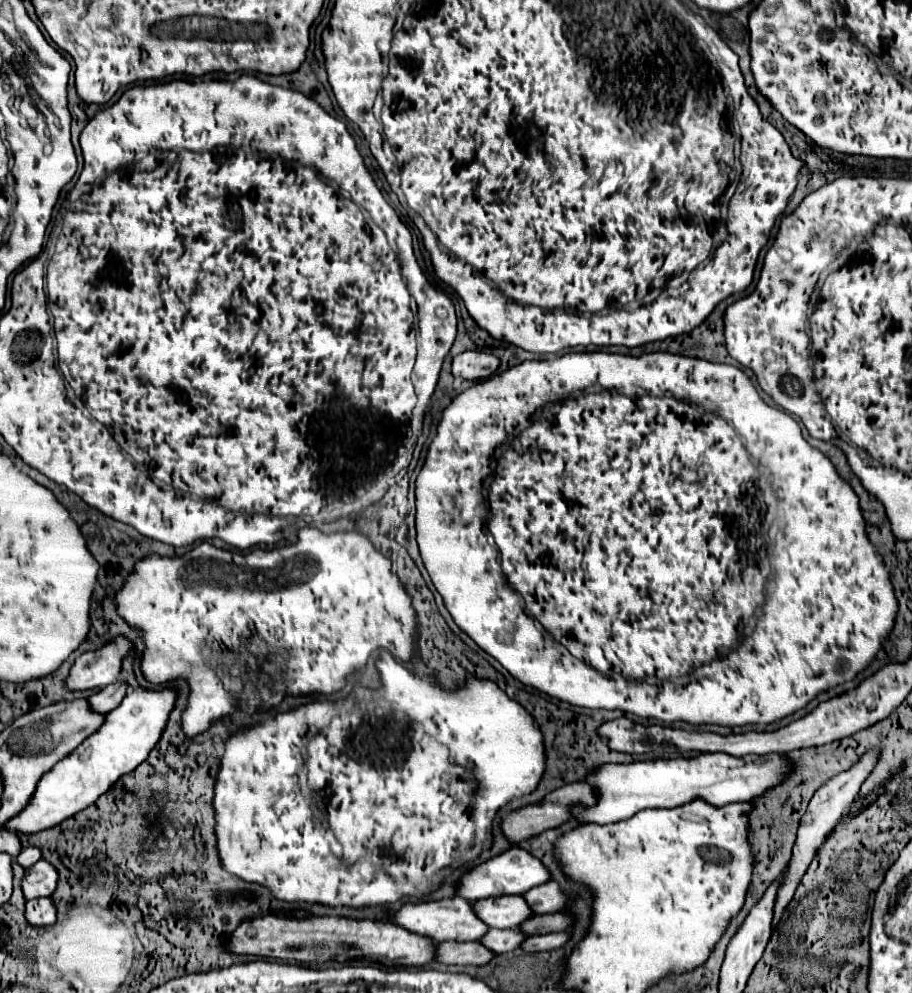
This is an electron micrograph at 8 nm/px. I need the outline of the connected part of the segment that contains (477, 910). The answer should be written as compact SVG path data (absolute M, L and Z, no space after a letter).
M498 896L498 898L484 898L472 902L474 914L484 920L490 928L518 928L524 920L528 920L532 910L520 896Z

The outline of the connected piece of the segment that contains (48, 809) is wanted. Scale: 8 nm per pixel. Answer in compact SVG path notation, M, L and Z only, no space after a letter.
M130 688L120 706L106 714L100 730L88 736L76 750L72 750L72 754L68 754L64 760L52 766L44 778L40 778L36 784L36 794L32 794L32 802L28 802L28 806L16 814L16 818L10 818L4 828L16 834L36 834L94 804L98 796L110 790L120 776L136 770L148 758L150 750L156 746L162 730L166 728L174 700L176 692L168 688L160 692Z

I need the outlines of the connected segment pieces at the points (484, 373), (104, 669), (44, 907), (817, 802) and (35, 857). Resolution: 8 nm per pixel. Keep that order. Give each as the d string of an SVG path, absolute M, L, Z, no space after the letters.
M466 350L452 358L452 374L462 380L490 378L498 370L498 358L478 350Z
M116 638L108 646L102 646L94 652L84 652L76 658L70 674L64 680L64 686L70 692L104 688L114 684L120 676L120 662L130 654L130 642L126 638Z
M36 898L36 900L28 900L26 902L26 922L30 926L50 926L56 922L56 908L54 902L50 898Z
M866 752L866 754L862 756L862 760L860 760L856 766L852 766L850 770L840 772L840 774L836 774L834 778L830 778L828 782L824 782L824 786L820 786L820 788L816 790L816 794L812 796L812 800L810 800L810 804L808 804L808 810L806 810L806 814L802 816L800 826L798 826L798 834L796 834L796 842L794 842L794 850L792 850L792 858L790 858L786 870L784 870L780 890L776 892L772 932L776 930L776 926L778 926L778 922L780 922L782 914L784 914L784 910L786 910L786 906L790 904L790 900L792 900L792 896L794 896L794 892L796 892L796 886L800 884L804 872L808 870L808 866L810 866L810 862L812 862L816 850L822 846L822 842L826 840L826 836L830 834L830 830L838 824L838 820L842 818L844 810L848 810L848 806L856 800L858 790L860 790L860 784L866 780L866 776L870 774L870 770L874 768L876 758L878 758L878 756L876 756L874 752Z
M30 846L30 848L24 848L18 856L16 856L16 862L22 866L22 868L30 868L32 864L36 864L40 860L40 850L38 848L34 848L34 846Z

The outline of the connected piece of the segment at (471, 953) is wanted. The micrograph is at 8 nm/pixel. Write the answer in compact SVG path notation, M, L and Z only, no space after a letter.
M438 942L434 950L434 960L440 964L460 964L460 966L482 966L488 964L494 954L484 950L480 942Z

